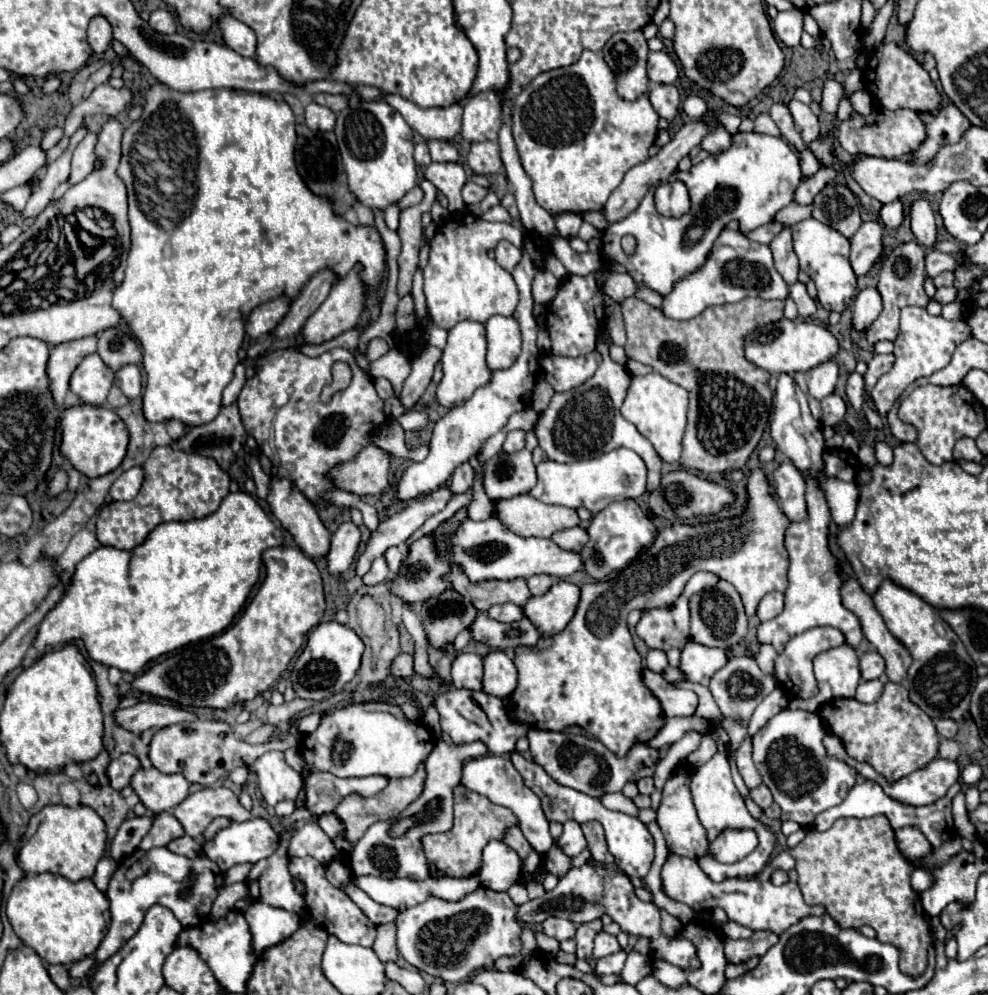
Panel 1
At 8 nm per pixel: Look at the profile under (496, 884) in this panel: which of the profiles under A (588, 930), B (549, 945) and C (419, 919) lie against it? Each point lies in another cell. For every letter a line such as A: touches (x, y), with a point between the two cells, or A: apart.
A: apart
B: apart
C: touches (493, 889)

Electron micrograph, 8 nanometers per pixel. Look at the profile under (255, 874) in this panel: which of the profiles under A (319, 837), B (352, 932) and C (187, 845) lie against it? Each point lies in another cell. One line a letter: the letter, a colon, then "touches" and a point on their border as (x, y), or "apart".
A: touches (288, 843)
B: touches (289, 872)
C: apart

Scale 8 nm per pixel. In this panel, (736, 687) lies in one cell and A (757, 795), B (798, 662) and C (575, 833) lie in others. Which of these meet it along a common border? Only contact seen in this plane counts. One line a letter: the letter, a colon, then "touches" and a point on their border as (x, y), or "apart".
A: apart
B: touches (776, 680)
C: apart

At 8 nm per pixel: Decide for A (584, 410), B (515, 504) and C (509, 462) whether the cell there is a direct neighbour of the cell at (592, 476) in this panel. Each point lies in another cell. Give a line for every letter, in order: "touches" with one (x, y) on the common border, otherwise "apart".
A: touches (608, 451)
B: touches (550, 503)
C: touches (536, 480)

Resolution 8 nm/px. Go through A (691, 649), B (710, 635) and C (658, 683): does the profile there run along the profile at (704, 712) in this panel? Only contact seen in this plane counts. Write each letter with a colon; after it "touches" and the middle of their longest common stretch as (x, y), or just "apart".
A: touches (698, 683)
B: apart
C: touches (693, 691)

